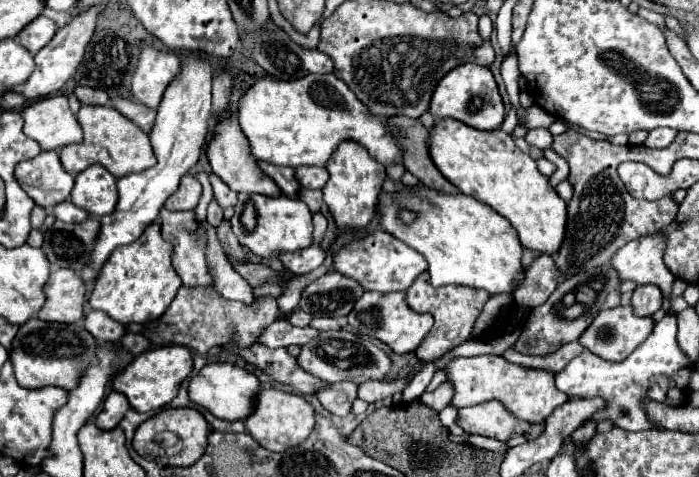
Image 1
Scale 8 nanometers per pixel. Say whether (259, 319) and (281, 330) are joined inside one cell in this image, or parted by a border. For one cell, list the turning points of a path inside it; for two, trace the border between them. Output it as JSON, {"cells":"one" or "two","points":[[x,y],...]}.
{"cells":"two","points":[[258,342],[258,340],[261,338],[261,335],[264,333],[264,330],[267,327],[269,327],[271,323],[274,323],[276,320]]}

